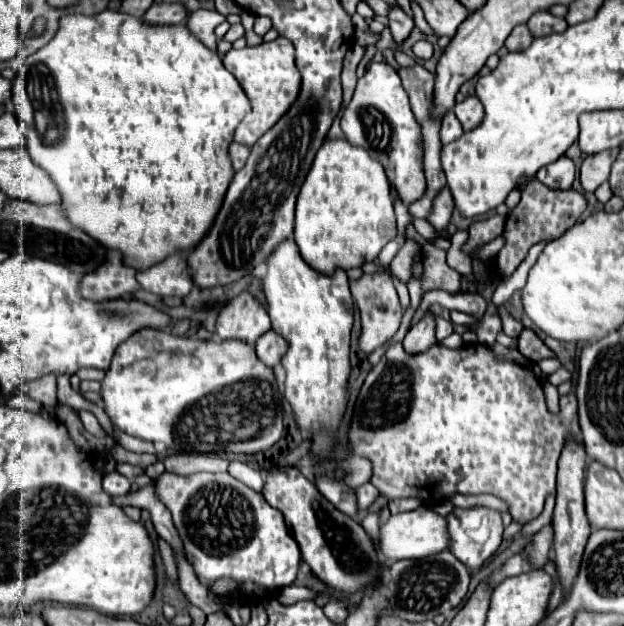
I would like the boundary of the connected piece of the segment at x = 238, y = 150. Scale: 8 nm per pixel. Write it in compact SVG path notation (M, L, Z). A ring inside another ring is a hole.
M232 142L232 146L230 146L230 158L232 158L234 170L244 168L248 156L250 156L250 148L248 148L248 146L242 146L242 144L238 144L238 142Z

